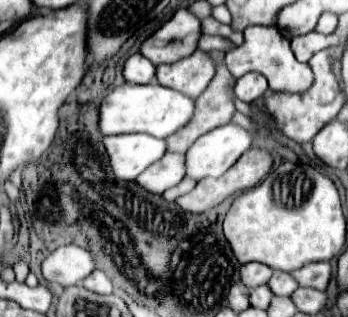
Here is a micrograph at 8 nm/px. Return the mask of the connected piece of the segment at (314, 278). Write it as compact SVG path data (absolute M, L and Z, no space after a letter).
M308 263L302 269L294 271L296 281L300 281L300 287L314 287L320 291L326 291L330 277L332 277L332 265L330 263Z

